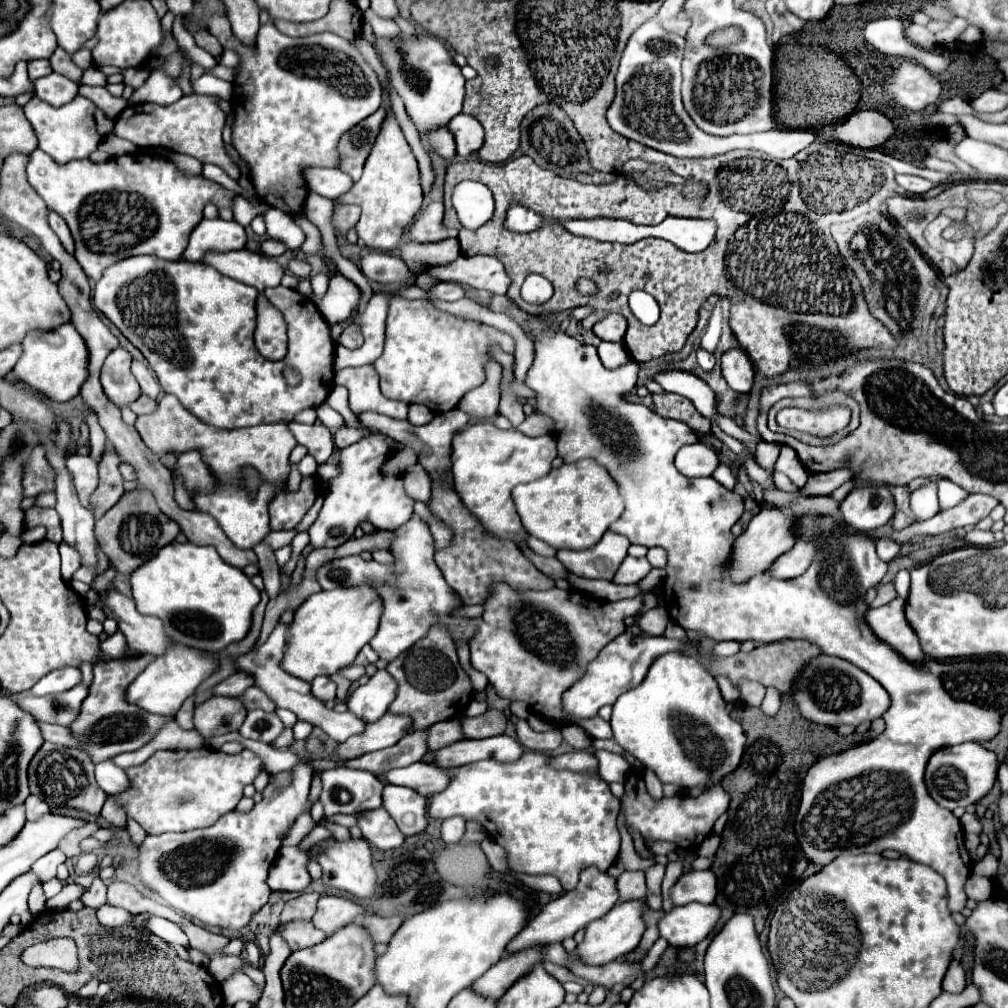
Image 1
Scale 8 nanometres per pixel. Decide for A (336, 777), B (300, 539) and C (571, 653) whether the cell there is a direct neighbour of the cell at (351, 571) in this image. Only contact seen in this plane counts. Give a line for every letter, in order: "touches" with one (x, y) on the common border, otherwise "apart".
A: apart
B: apart
C: touches (479, 631)

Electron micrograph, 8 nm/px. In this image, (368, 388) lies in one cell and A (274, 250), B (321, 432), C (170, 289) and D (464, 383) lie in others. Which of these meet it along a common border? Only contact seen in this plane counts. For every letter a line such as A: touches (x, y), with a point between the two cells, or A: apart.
A: apart
B: apart
C: touches (333, 379)
D: touches (381, 391)

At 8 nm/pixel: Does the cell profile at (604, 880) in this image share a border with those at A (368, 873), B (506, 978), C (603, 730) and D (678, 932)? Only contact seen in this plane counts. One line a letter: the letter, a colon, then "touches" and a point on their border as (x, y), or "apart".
A: apart
B: touches (525, 949)
C: apart
D: apart

